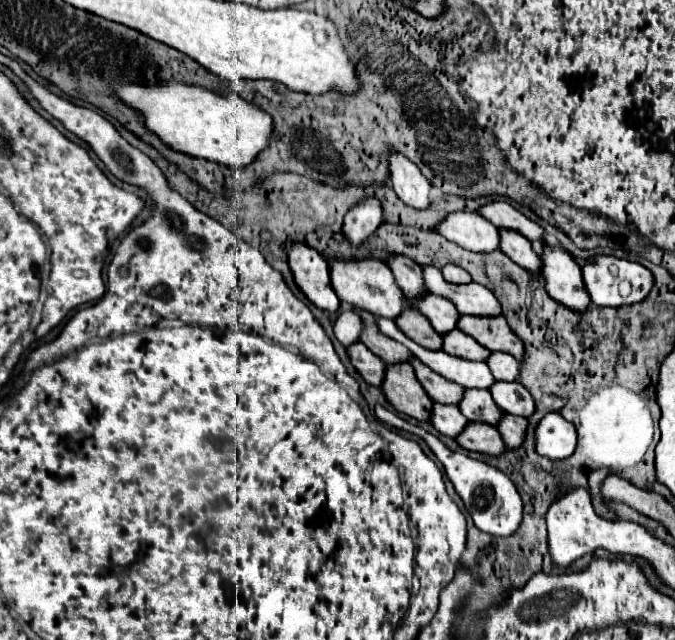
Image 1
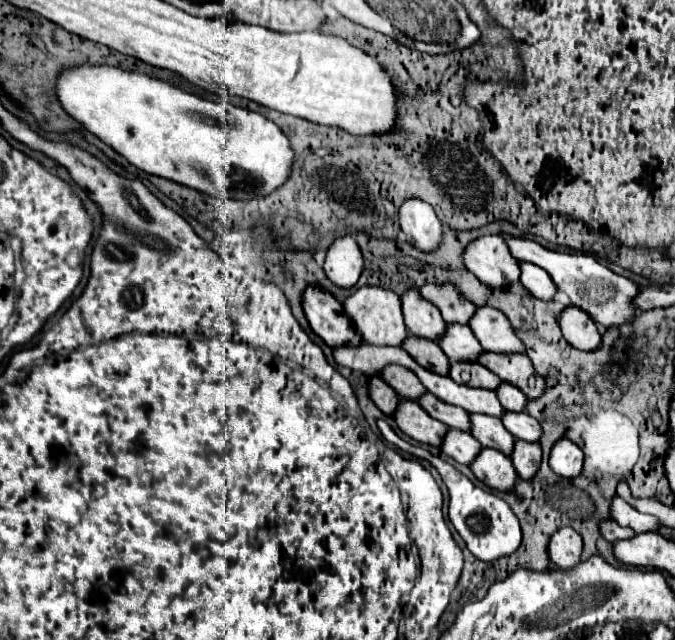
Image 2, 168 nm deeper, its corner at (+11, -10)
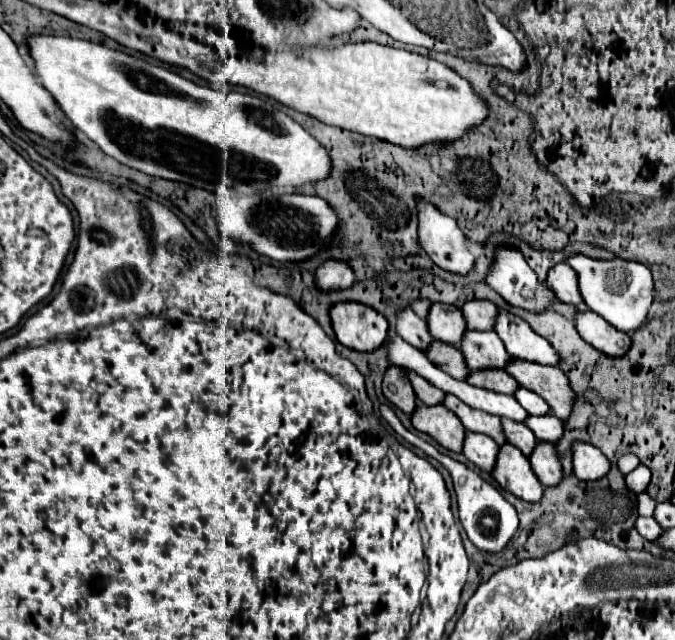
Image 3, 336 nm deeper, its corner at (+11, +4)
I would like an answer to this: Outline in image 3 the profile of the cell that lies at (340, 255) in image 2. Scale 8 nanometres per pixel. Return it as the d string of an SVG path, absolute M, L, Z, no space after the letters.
M329 260L323 266L317 268L315 272L315 286L321 292L335 292L335 290L345 290L355 282L353 270L345 266L345 262L335 262Z

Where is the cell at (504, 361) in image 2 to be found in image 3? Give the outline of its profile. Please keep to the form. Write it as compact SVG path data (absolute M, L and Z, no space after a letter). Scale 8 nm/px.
M517 358L517 362L513 362L513 366L509 366L507 370L523 388L539 394L545 402L549 402L553 414L567 422L571 412L573 412L573 404L577 402L577 394L573 392L569 378L563 374L561 368L553 368L553 366L533 366L533 362L521 362Z

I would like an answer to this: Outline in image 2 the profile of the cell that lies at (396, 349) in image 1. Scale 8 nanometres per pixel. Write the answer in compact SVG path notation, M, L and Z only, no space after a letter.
M389 364L381 370L379 374L401 398L407 398L407 400L417 400L425 388L423 384L417 380L417 376L413 376L413 372L409 372L407 368L401 368L397 364Z

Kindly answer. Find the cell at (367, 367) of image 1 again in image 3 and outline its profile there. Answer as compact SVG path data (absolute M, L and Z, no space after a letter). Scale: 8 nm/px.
M391 366L383 378L383 394L391 404L401 408L407 416L411 416L417 408L417 394L405 374L399 366Z

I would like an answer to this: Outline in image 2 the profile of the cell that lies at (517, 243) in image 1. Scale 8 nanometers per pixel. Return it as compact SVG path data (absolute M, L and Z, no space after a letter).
M519 262L519 268L521 268L519 282L527 288L529 294L533 294L541 300L551 300L553 298L557 286L553 284L553 280L549 278L549 274L543 268L539 268L531 262Z

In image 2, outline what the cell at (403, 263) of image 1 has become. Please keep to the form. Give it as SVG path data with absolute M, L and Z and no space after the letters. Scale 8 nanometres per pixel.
M417 288L405 290L405 294L401 296L401 308L409 334L437 340L437 336L441 336L441 332L445 330L445 320L441 318L441 312L437 312L435 304L421 298Z

